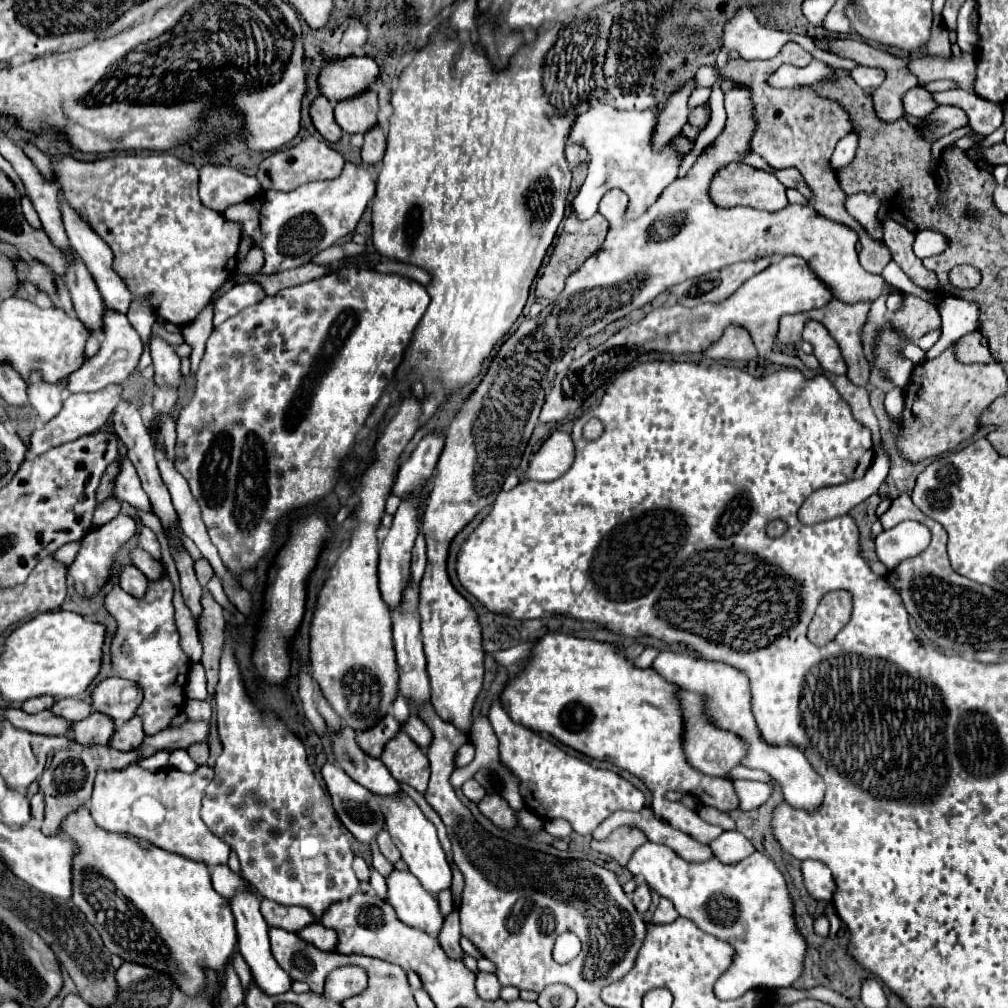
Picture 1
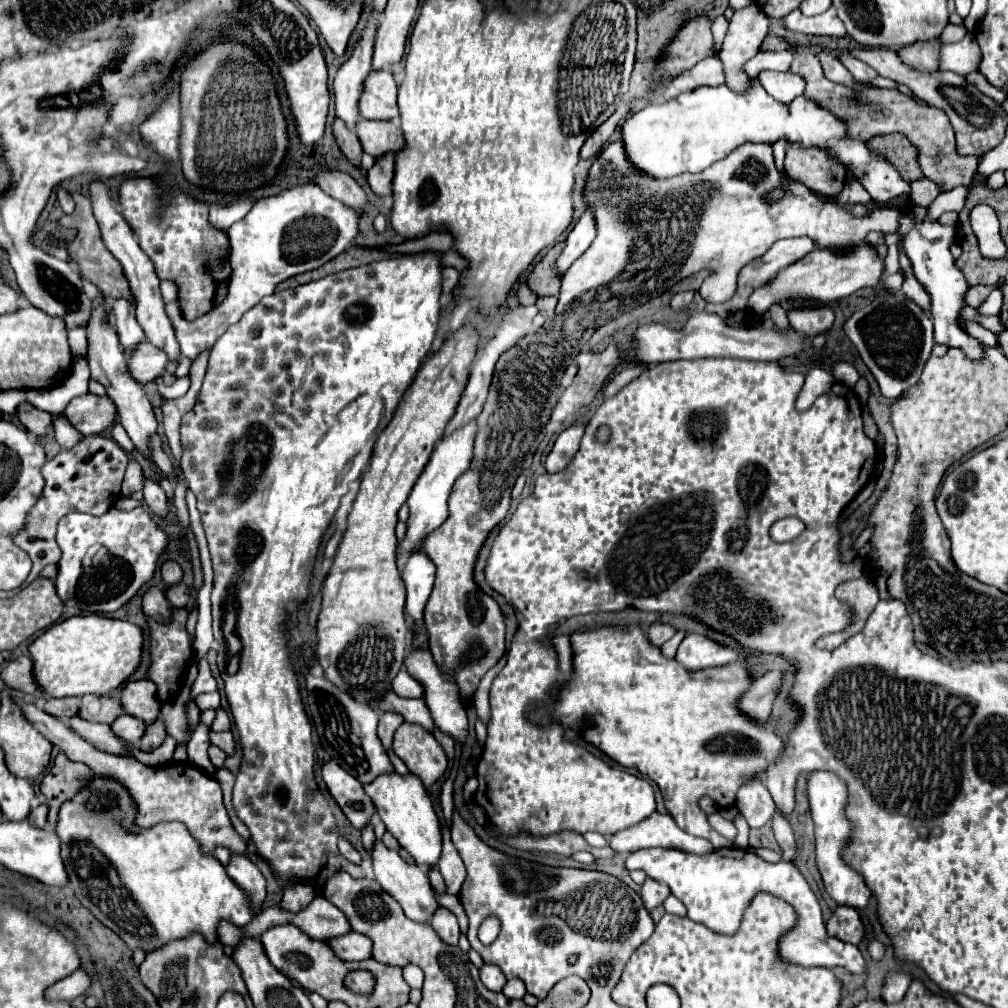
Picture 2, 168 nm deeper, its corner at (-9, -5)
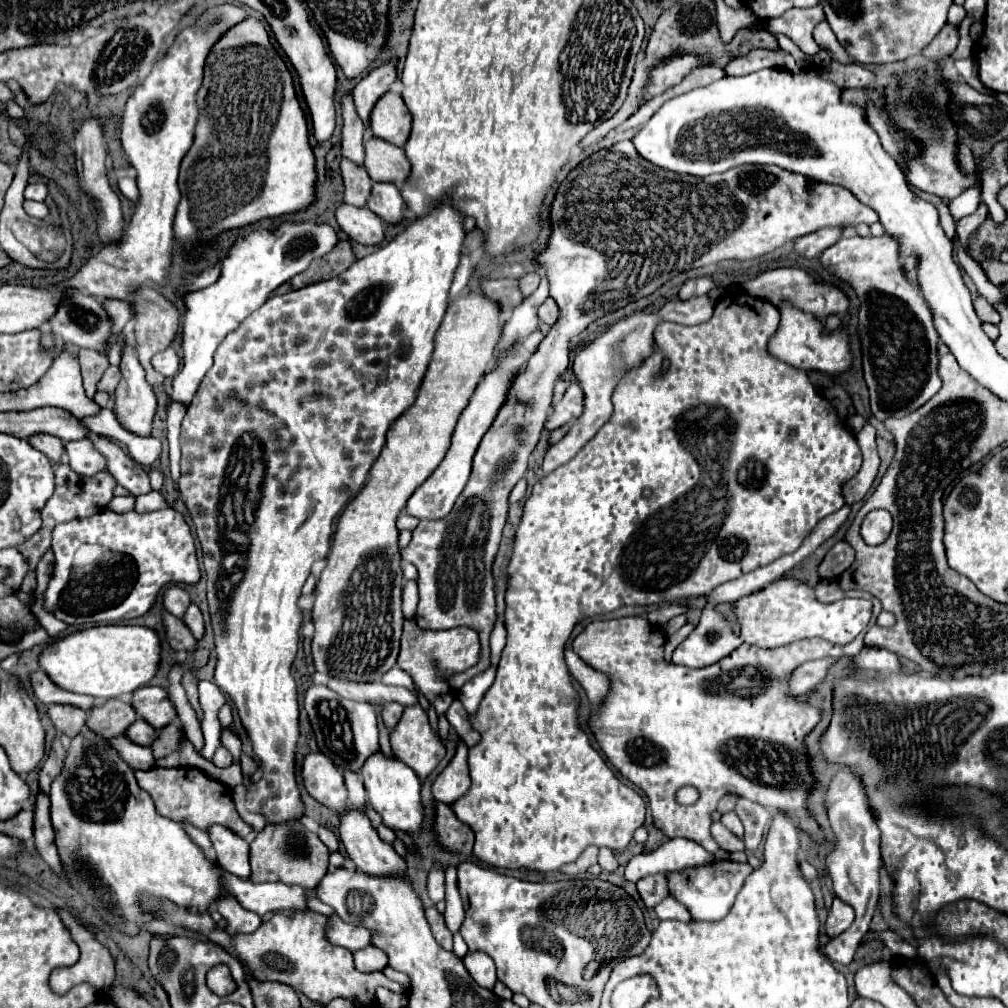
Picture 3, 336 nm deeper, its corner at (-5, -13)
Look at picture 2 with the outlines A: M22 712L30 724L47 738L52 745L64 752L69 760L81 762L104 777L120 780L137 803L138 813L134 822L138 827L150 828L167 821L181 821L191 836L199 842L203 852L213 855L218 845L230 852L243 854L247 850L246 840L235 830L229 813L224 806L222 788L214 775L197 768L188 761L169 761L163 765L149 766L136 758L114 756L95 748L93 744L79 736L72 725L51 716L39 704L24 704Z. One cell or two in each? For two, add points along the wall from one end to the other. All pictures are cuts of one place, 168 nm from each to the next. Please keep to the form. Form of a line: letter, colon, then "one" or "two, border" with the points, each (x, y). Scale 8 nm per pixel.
A: one

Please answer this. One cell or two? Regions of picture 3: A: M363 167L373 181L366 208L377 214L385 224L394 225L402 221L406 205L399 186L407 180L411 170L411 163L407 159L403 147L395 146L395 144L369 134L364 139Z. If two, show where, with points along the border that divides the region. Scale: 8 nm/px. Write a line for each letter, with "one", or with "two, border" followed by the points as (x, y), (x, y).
A: two, border (373, 182), (387, 180), (394, 182), (398, 186)

